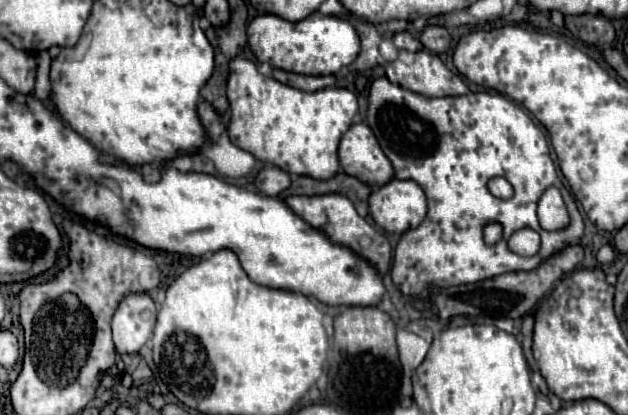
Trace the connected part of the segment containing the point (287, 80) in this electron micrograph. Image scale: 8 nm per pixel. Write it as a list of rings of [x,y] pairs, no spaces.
[[[272,69],[272,77],[284,85],[290,85],[300,91],[318,91],[324,87],[334,85],[334,77],[312,77],[312,75],[296,75],[282,69]]]

